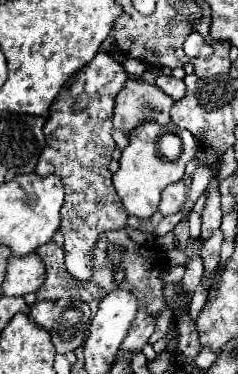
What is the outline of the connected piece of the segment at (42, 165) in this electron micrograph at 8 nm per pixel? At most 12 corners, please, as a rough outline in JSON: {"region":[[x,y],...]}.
{"region":[[97,53],[43,125],[37,175],[65,185],[65,267],[91,279],[127,213],[111,183],[127,73]]}

